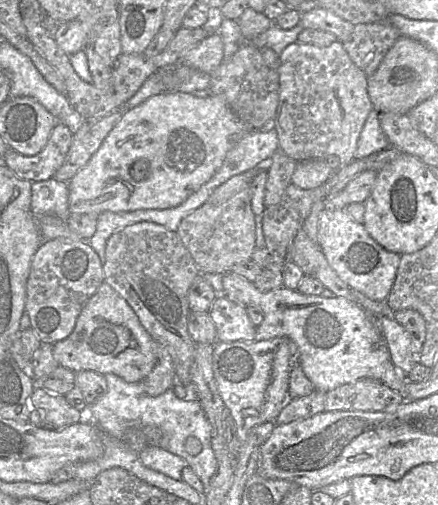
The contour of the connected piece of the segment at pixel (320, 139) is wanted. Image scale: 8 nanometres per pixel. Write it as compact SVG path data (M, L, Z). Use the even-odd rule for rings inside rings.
M335 41L327 47L317 47L305 43L292 43L288 45L280 54L280 65L277 69L280 82L279 103L276 111L276 116L269 127L275 128L278 136L279 150L285 153L290 158L297 162L309 160L324 160L329 156L337 156L340 160L340 167L347 165L354 159L354 154L357 148L357 142L360 132L369 113L374 110L367 92L367 75L359 69L350 59L343 44L340 41Z

